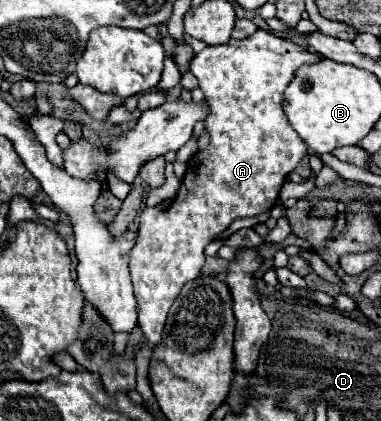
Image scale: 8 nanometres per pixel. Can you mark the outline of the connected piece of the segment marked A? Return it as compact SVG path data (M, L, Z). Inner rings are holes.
M257 30L253 36L243 40L229 40L219 46L207 46L201 50L193 62L191 72L199 80L199 88L205 94L209 104L209 116L205 120L205 128L211 134L209 148L197 152L187 162L187 174L181 182L179 194L169 210L159 208L143 208L141 212L141 226L139 226L139 240L129 252L129 268L133 278L135 296L139 300L139 326L149 342L159 344L163 336L163 326L167 320L167 312L177 298L179 290L185 282L199 276L201 266L205 264L203 248L235 218L257 216L267 212L275 206L279 198L279 190L285 182L285 176L295 170L299 160L307 154L305 142L293 132L291 124L285 120L283 112L283 92L293 80L293 72L301 64L317 62L317 54L305 46L299 46L291 40L279 38L267 30Z

